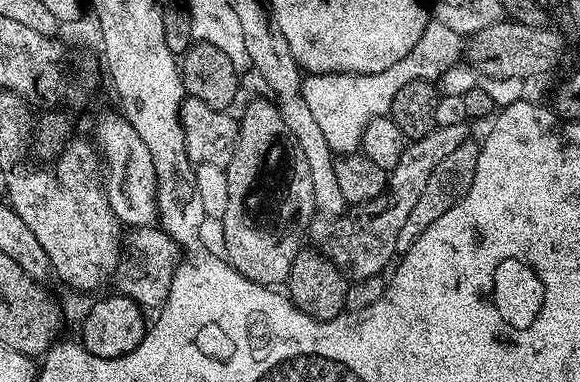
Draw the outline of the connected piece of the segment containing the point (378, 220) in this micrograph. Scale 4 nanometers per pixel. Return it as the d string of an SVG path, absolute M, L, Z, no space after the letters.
M439 123L431 132L424 134L424 138L409 141L403 147L396 166L389 169L385 192L373 203L359 204L345 214L333 218L322 214L311 220L308 225L309 243L311 240L314 243L311 245L351 281L383 275L385 268L389 269L395 259L400 226L404 226L404 218L408 218L412 206L416 206L416 198L420 198L424 182L428 182L432 170L440 166L440 161L448 158L448 154L452 154L452 150L456 150L456 146L463 144L466 139L468 132L464 125Z

